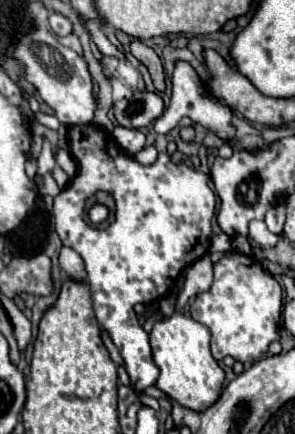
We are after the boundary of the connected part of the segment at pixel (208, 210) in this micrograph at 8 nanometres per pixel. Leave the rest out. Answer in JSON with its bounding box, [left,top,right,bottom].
[54,124,216,392]

